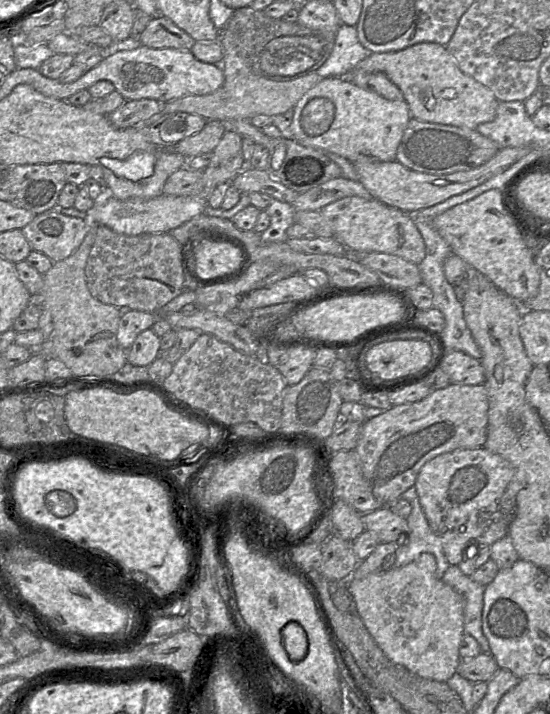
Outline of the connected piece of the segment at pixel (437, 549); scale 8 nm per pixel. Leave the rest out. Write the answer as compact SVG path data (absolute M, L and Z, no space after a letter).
M415 486L408 488L400 498L411 503L412 512L406 519L408 523L406 542L399 544L397 548L395 567L407 565L422 553L430 553L437 563L436 577L442 580L450 564L444 555L439 538L432 531L425 517Z

